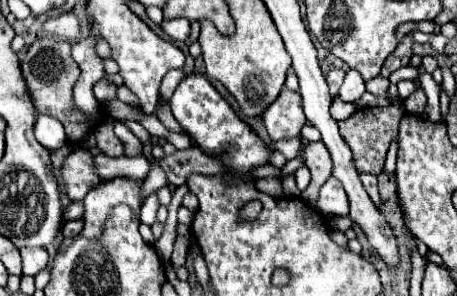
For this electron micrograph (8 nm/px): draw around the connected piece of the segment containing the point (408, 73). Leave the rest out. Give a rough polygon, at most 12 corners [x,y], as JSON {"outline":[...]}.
{"outline":[[406,66],[390,77],[391,84],[400,80],[416,80],[420,75],[417,67]]}

